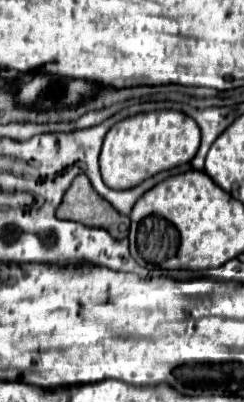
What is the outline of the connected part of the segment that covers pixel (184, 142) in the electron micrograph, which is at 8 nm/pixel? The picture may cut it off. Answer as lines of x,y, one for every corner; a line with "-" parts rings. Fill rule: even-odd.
152,111
116,123
102,145
100,171
110,189
130,189
160,171
180,167
194,159
200,147
200,129
194,119
180,111

